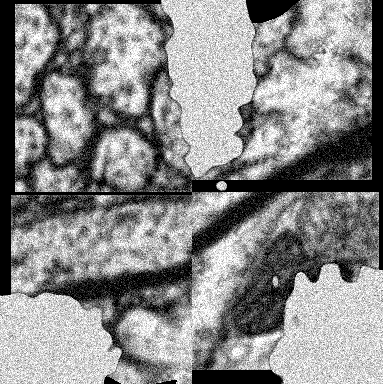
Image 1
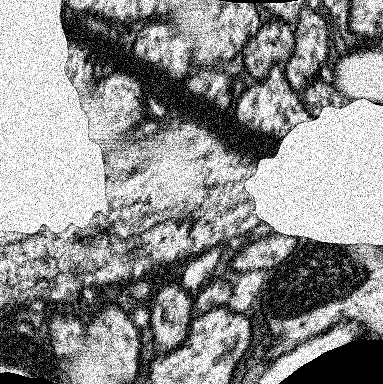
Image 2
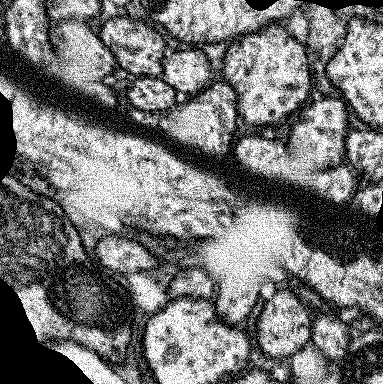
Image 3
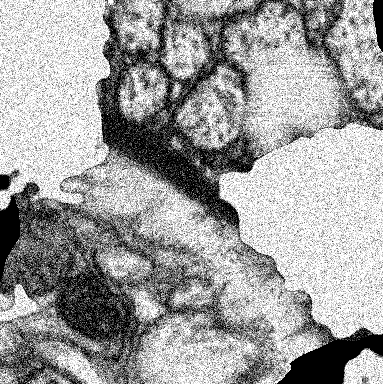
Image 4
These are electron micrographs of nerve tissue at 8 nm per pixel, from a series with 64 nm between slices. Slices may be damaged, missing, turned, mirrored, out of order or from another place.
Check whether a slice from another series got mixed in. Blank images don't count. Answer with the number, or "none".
none

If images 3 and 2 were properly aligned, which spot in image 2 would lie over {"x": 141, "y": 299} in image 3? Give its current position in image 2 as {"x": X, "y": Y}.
{"x": 258, "y": 293}

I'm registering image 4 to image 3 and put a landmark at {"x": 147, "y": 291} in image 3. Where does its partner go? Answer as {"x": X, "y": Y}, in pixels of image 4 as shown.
{"x": 150, "y": 303}

